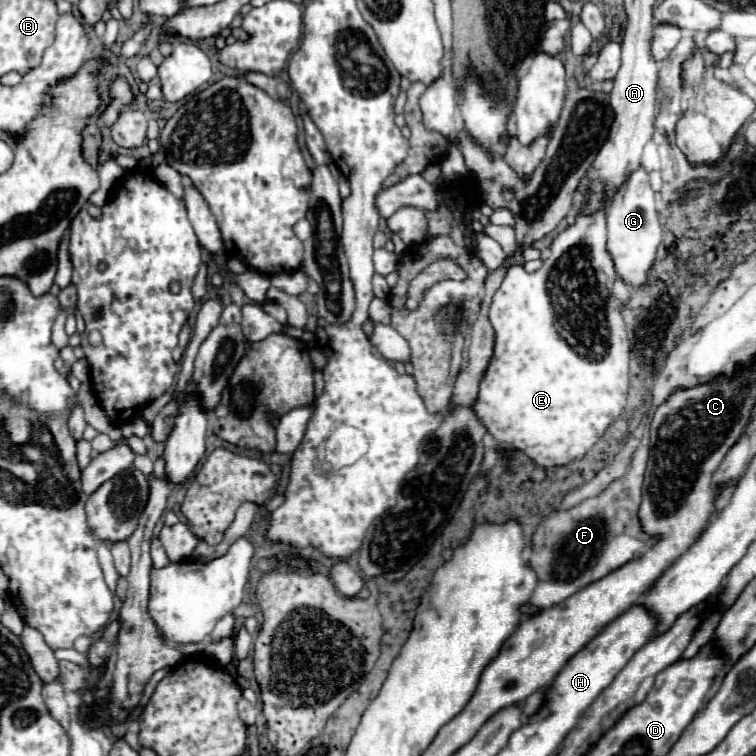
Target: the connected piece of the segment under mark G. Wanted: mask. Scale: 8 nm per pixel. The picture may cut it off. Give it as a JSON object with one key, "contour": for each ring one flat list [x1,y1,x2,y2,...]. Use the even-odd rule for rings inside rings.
{"contour":[[644,169,634,171,628,181,620,187,614,195,612,207,606,211,606,225,608,225,608,243,606,251,614,261,616,275,632,285,642,287,648,283,648,271,656,261,658,245,662,243,662,225,658,221,658,213,654,207,654,191,648,183,648,173]]}

